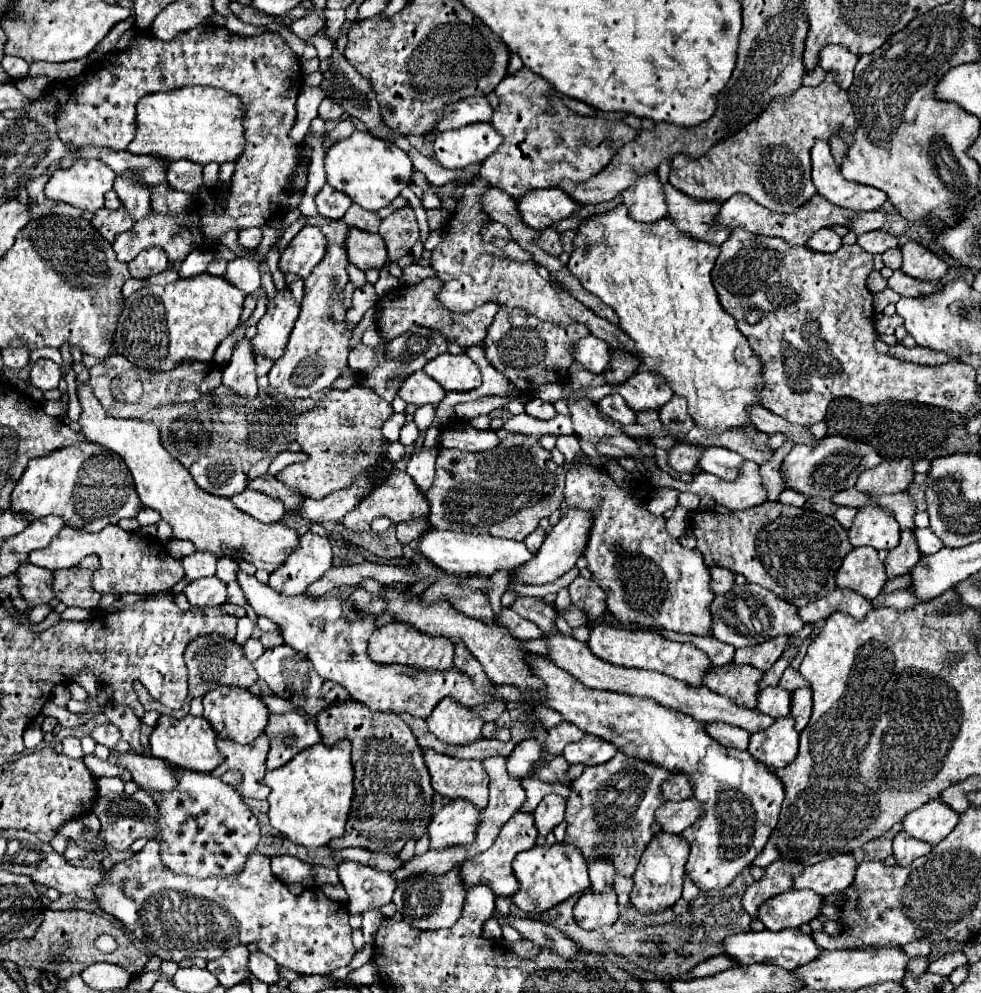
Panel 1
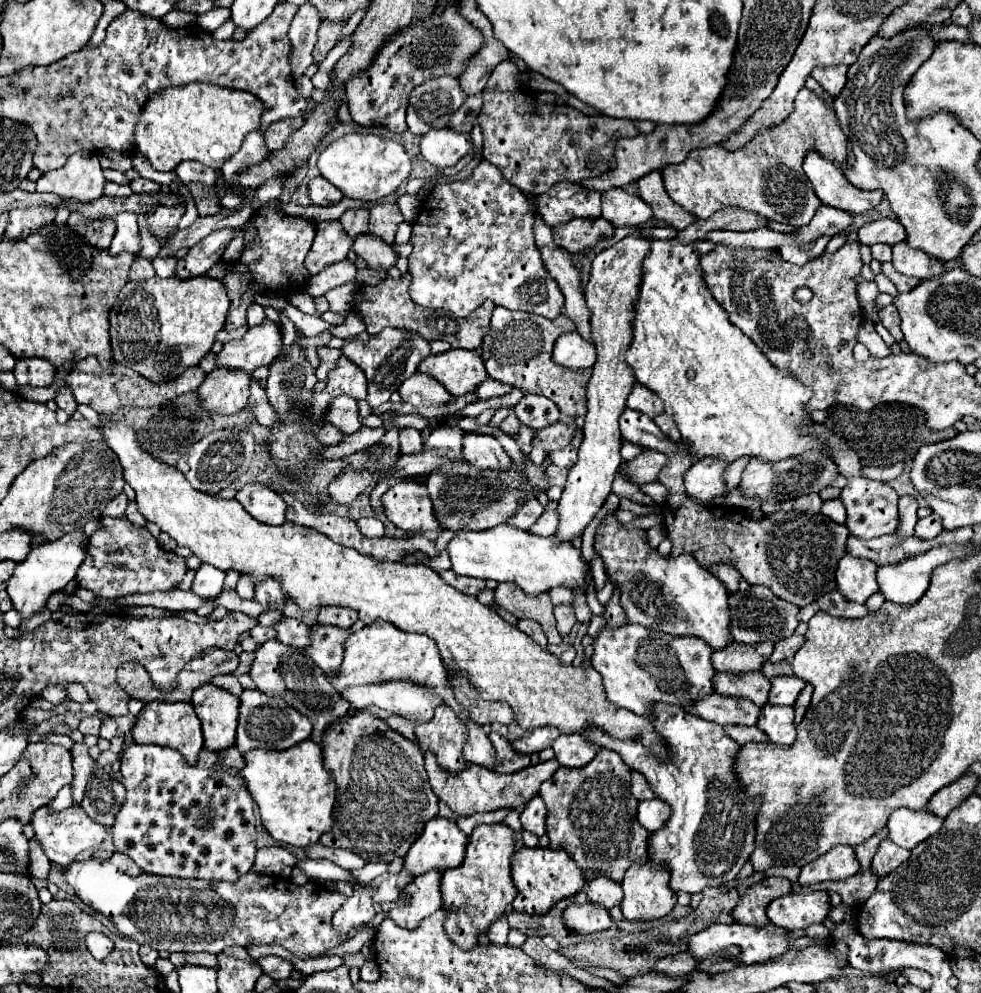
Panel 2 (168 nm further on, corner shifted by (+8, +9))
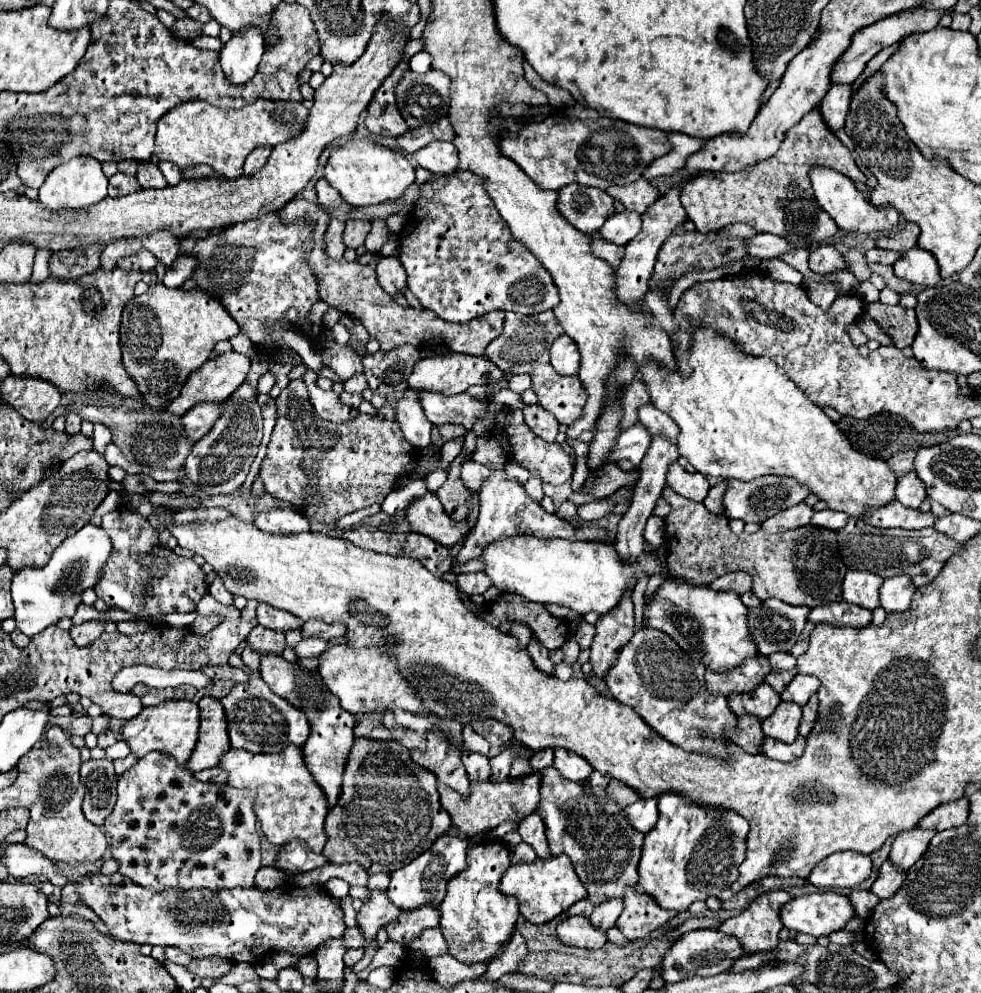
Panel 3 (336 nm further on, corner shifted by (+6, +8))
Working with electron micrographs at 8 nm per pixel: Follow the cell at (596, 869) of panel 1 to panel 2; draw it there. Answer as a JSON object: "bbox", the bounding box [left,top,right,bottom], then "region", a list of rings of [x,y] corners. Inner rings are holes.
{"bbox":[584,876,622,910],"region":[[[598,876],[596,880],[588,880],[584,890],[586,890],[590,902],[598,902],[598,904],[606,906],[608,910],[622,900],[620,884],[614,880],[606,880],[606,876]]]}

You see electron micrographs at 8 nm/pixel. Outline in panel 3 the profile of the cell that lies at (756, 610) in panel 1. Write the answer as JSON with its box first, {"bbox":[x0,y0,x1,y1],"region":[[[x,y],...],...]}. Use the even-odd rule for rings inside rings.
{"bbox":[748,599,810,655],"region":[[[768,599],[760,607],[750,609],[748,625],[750,625],[750,633],[752,633],[754,641],[758,643],[758,651],[762,655],[770,655],[776,651],[790,651],[806,625],[808,611],[810,611],[808,607],[792,607],[792,605],[786,605],[778,599]]]}

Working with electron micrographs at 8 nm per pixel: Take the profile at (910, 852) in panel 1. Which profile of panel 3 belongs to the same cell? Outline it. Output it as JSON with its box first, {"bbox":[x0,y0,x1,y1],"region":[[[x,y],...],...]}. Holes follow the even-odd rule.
{"bbox":[872,861,904,899],"region":[[[884,861],[884,865],[880,867],[880,875],[872,885],[872,893],[876,893],[880,899],[888,899],[896,893],[896,889],[900,889],[904,881],[904,873],[898,871],[890,861]]]}

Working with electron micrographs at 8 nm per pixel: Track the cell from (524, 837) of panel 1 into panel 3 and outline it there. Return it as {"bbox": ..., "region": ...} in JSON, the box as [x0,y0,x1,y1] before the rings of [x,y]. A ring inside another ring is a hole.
{"bbox":[440,841,518,965],"region":[[[486,841],[468,849],[468,867],[448,881],[448,893],[440,905],[440,931],[452,957],[466,965],[484,963],[498,957],[512,939],[518,919],[518,903],[498,891],[502,875],[510,867],[510,851],[502,841]]]}

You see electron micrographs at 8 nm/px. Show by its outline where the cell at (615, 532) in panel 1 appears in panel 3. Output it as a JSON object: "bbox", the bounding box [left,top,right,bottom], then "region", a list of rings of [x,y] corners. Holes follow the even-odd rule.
{"bbox":[644,583,760,673],"region":[[[664,583],[644,611],[652,629],[664,631],[668,637],[672,637],[692,659],[704,663],[708,671],[726,673],[736,665],[742,665],[744,659],[760,655],[748,631],[748,609],[732,591],[712,591],[710,587],[698,587],[690,583]]]}

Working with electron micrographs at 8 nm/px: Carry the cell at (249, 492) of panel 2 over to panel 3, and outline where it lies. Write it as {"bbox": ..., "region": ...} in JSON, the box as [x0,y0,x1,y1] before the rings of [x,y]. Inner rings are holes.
{"bbox":[254,509,312,535],"region":[[[272,509],[272,511],[264,511],[256,517],[254,525],[264,531],[264,533],[272,533],[272,535],[296,535],[296,533],[306,533],[312,531],[310,529],[310,521],[294,511],[294,509]]]}

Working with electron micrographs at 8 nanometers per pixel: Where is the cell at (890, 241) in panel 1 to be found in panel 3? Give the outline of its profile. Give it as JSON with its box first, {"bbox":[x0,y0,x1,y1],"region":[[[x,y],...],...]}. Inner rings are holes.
{"bbox":[876,223,920,253],"region":[[[906,223],[906,227],[902,231],[898,231],[896,235],[880,235],[876,239],[876,245],[882,247],[882,249],[906,253],[906,249],[916,247],[918,235],[920,235],[920,227],[916,223]]]}

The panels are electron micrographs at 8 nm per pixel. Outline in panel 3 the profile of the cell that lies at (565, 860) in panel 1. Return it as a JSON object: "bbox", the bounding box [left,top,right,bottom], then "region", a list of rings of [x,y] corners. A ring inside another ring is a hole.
{"bbox":[500,855,586,925],"region":[[[566,855],[550,857],[550,859],[536,859],[532,863],[518,863],[512,865],[506,875],[500,881],[500,893],[512,895],[518,901],[520,913],[526,921],[534,925],[542,925],[558,917],[562,911],[566,911],[570,905],[574,905],[580,899],[586,899],[586,887],[580,883],[570,859]]]}

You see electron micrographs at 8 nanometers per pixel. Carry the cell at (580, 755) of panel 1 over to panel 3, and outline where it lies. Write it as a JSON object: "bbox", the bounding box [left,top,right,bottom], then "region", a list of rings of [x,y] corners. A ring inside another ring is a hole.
{"bbox":[554,749,592,781],"region":[[[556,749],[554,751],[554,767],[560,771],[562,777],[570,781],[586,781],[592,775],[592,765],[584,761],[580,755],[570,753],[566,749]]]}

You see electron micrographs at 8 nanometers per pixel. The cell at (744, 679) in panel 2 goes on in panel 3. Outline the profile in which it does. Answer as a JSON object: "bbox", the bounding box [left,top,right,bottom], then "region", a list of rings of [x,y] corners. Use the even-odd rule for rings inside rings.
{"bbox":[728,683,780,721],"region":[[[768,683],[758,685],[758,689],[754,689],[752,693],[728,697],[728,707],[732,709],[734,715],[752,713],[760,721],[768,719],[778,707],[778,703],[780,703],[780,695]]]}

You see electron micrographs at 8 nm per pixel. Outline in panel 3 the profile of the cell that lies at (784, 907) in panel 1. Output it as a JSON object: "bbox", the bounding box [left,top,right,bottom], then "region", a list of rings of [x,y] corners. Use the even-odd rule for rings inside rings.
{"bbox":[780,891,856,937],"region":[[[822,891],[790,899],[782,907],[780,917],[788,929],[820,937],[844,929],[856,917],[856,911],[846,895]]]}

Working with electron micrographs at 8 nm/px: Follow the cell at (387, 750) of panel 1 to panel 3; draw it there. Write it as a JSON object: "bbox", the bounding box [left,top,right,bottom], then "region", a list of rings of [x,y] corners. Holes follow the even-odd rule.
{"bbox":[322,739,452,873],"region":[[[358,739],[348,755],[340,801],[328,811],[326,817],[328,843],[322,855],[328,859],[328,863],[358,863],[368,873],[392,873],[408,861],[414,861],[420,853],[428,851],[432,841],[436,841],[440,835],[446,835],[450,827],[452,821],[440,805],[436,777],[428,769],[412,763],[408,749],[392,741]]]}

